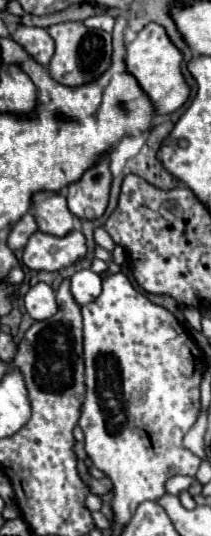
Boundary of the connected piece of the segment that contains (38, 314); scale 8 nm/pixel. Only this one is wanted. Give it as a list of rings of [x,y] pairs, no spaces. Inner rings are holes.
[[[39,281],[37,285],[33,285],[27,295],[25,295],[25,309],[27,313],[35,319],[35,321],[43,321],[49,319],[55,311],[57,311],[57,303],[55,303],[55,293],[53,289]]]

